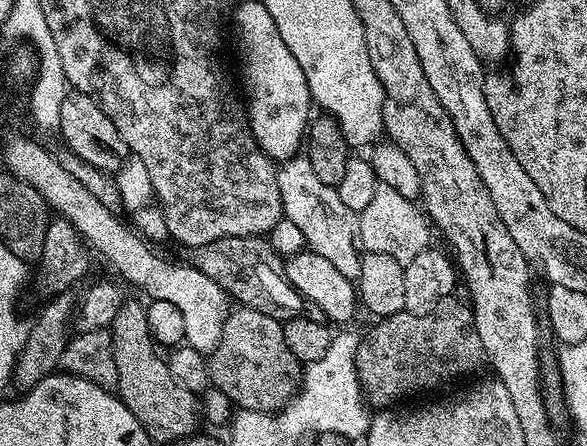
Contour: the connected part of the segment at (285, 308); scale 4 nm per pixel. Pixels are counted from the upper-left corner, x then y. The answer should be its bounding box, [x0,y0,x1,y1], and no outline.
[190,236,325,322]

